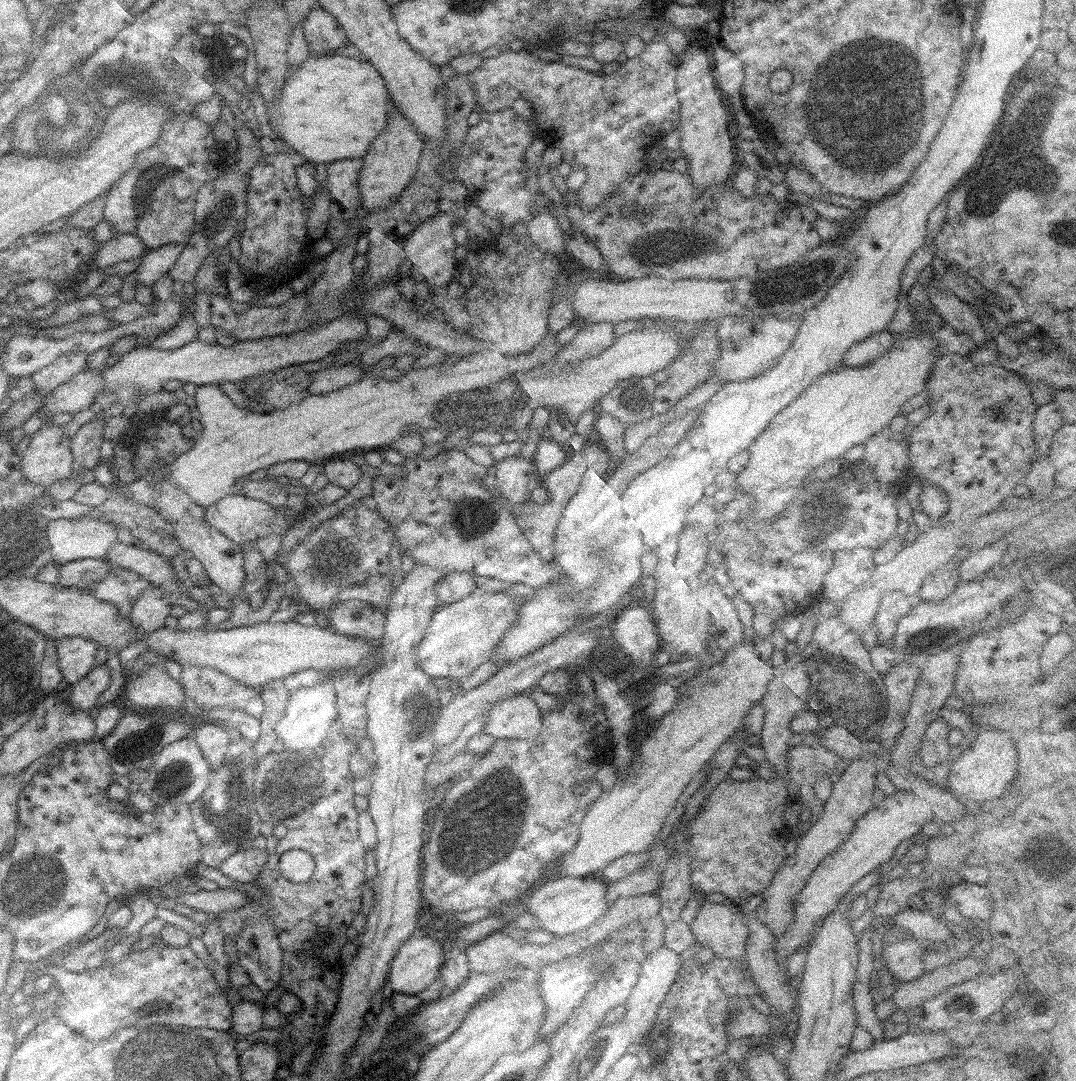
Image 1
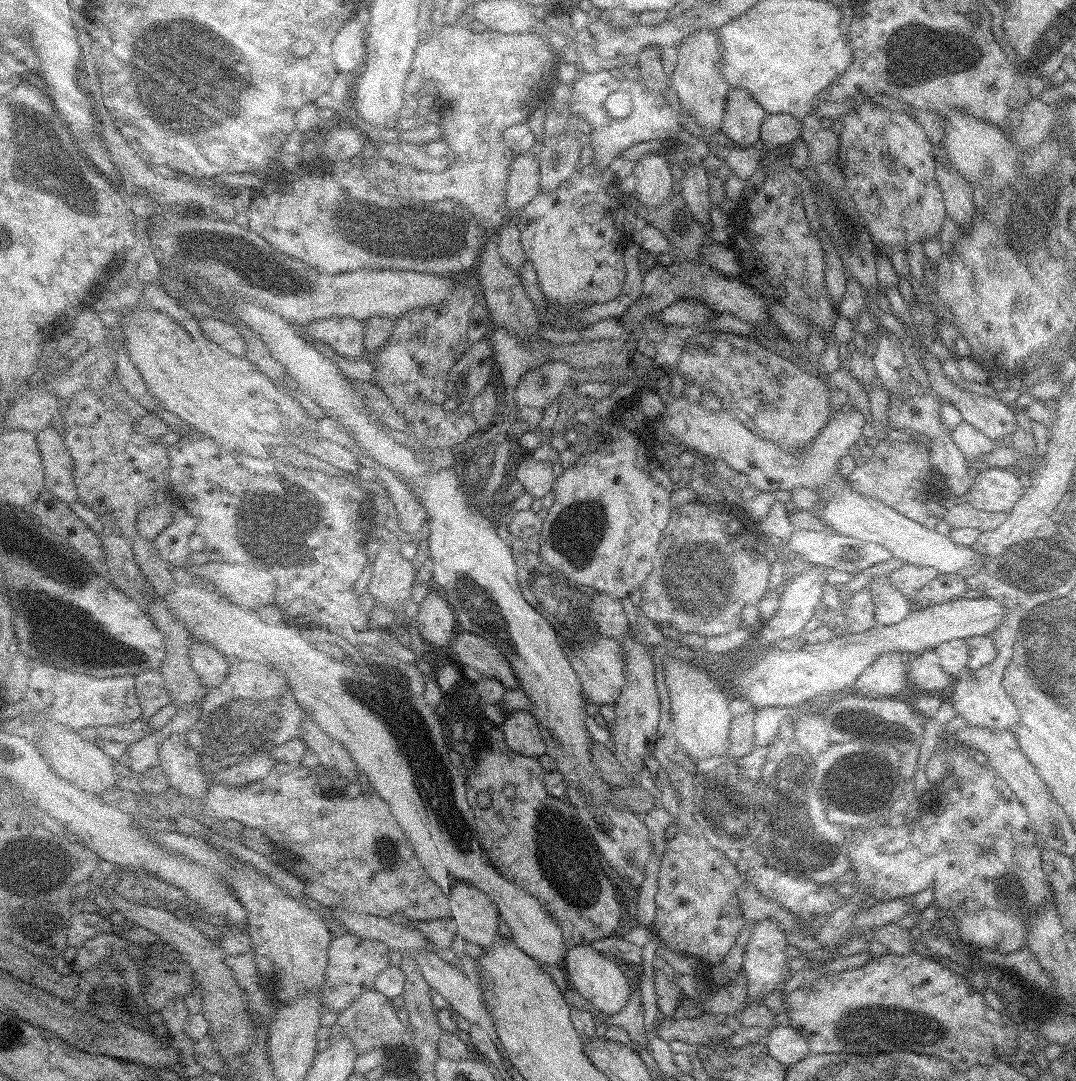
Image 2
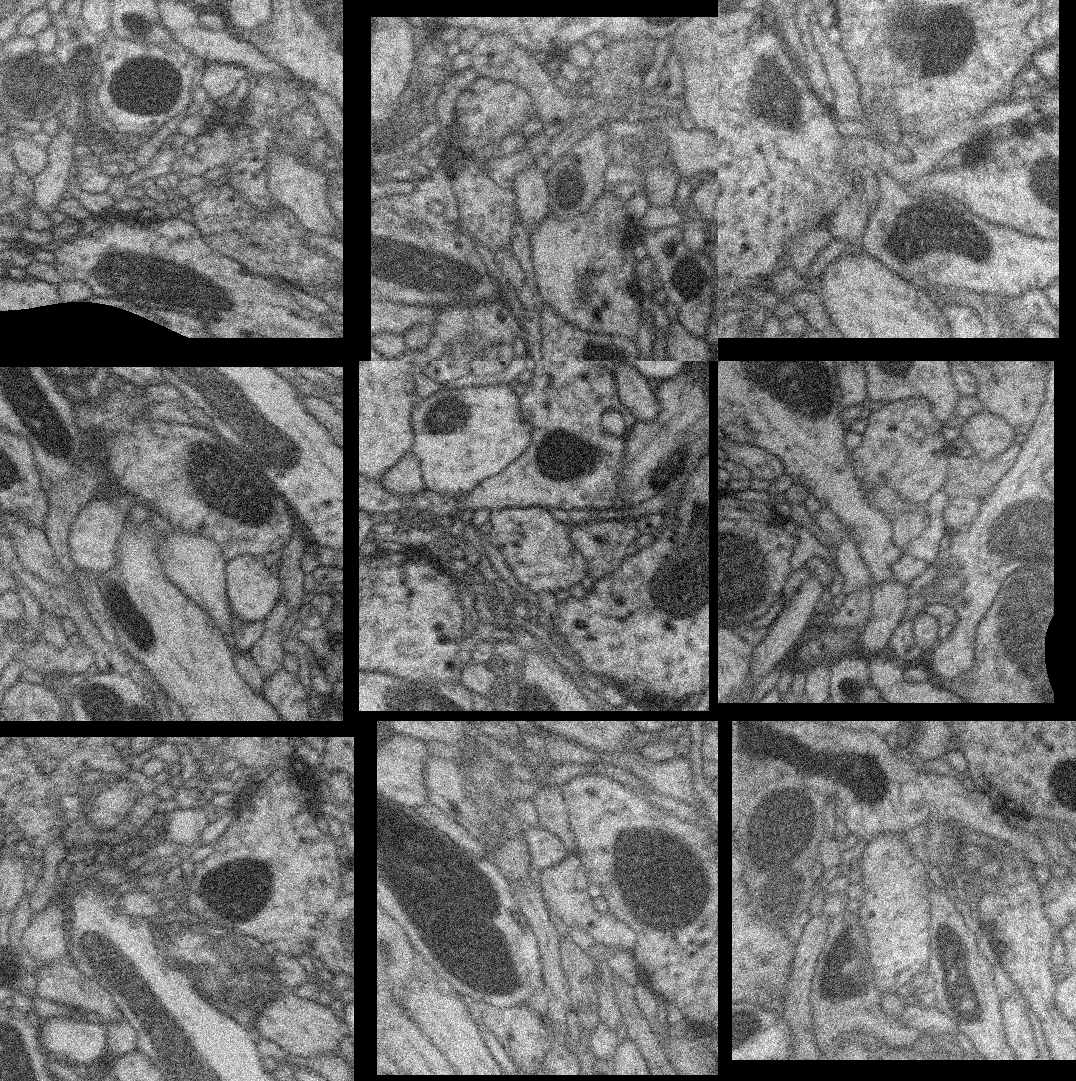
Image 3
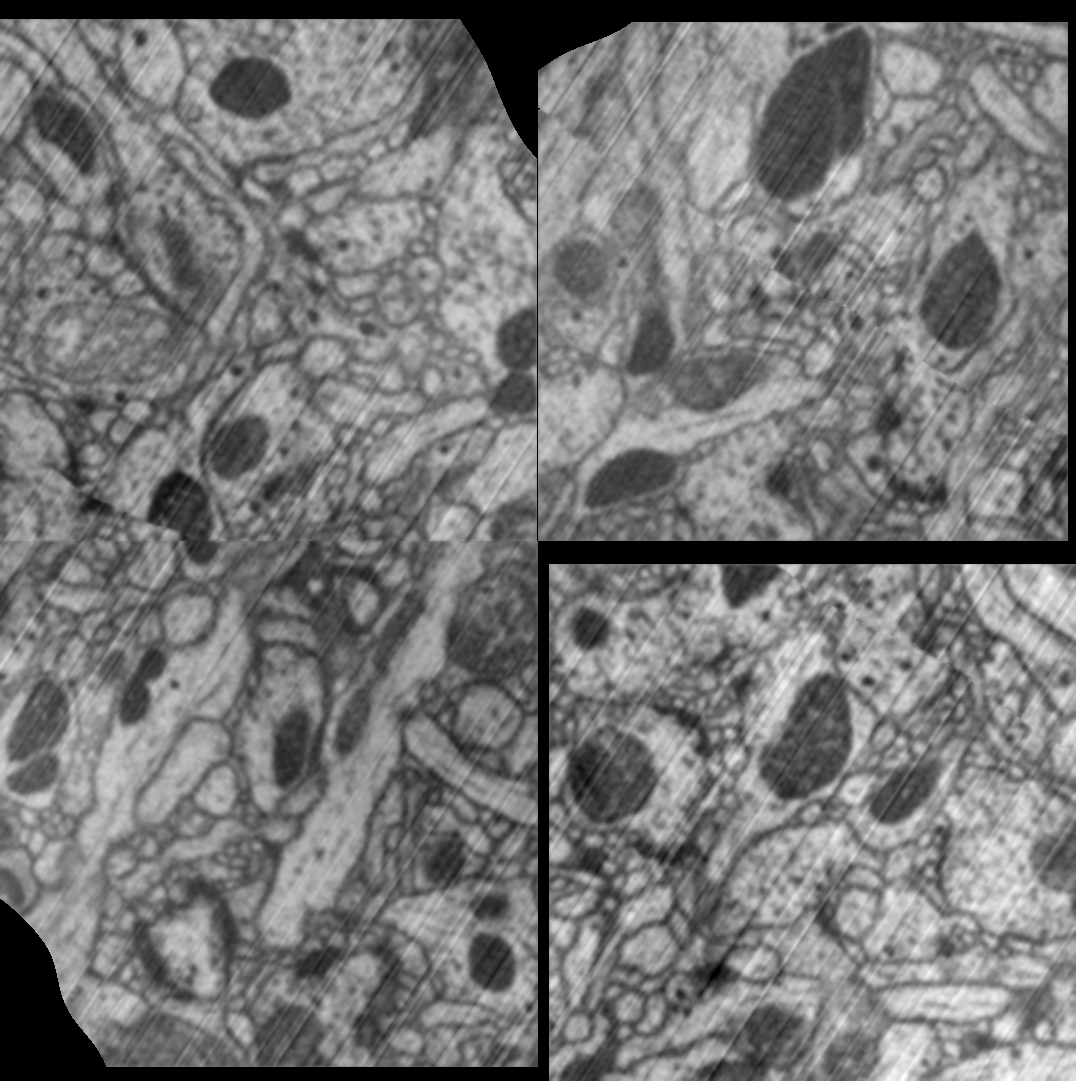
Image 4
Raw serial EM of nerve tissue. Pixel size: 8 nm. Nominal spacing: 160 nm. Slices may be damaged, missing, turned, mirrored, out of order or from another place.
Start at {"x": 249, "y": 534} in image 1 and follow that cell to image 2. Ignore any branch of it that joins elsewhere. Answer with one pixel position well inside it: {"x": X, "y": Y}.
{"x": 842, "y": 553}

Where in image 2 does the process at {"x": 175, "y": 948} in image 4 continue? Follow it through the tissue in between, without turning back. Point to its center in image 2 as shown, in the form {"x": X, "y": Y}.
{"x": 745, "y": 1075}

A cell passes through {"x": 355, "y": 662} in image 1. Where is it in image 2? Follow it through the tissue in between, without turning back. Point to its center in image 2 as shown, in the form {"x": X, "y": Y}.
{"x": 790, "y": 678}

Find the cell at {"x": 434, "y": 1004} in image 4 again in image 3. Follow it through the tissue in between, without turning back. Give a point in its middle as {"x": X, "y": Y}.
{"x": 161, "y": 164}

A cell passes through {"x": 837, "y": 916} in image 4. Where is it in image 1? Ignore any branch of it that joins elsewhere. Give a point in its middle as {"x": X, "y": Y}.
{"x": 48, "y": 458}

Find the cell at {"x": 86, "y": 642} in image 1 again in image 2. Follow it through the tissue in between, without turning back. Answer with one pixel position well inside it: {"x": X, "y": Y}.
{"x": 954, "y": 653}

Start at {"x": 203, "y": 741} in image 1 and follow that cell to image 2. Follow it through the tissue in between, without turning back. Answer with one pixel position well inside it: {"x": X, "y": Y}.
{"x": 809, "y": 732}

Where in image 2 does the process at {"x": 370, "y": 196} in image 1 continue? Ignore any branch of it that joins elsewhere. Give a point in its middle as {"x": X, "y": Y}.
{"x": 702, "y": 89}

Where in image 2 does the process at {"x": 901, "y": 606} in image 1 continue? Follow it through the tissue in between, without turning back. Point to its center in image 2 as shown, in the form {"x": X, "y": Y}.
{"x": 216, "y": 670}

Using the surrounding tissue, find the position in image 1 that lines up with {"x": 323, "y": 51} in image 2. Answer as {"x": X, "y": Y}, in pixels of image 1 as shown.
{"x": 756, "y": 80}

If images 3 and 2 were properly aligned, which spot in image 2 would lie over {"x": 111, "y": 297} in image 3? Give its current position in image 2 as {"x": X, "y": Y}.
{"x": 836, "y": 1055}

